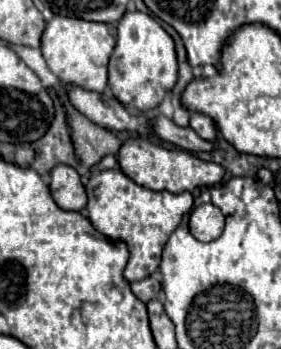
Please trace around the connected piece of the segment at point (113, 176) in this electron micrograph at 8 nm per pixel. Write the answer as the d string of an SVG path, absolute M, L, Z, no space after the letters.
M121 168L101 170L99 174L93 174L85 184L85 190L89 198L87 218L91 220L91 224L107 238L123 240L129 246L131 256L125 268L125 278L129 282L143 280L159 268L163 246L167 244L171 232L179 226L181 218L193 208L191 192L171 194L167 190L155 192L143 188L135 184L129 176L125 176Z

